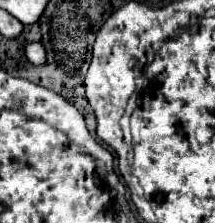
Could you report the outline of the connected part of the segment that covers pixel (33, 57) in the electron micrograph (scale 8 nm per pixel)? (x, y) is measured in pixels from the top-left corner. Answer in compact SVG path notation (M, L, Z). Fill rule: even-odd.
M28 44L24 48L26 52L26 58L32 62L32 64L44 64L46 62L46 52L42 48L42 44Z

